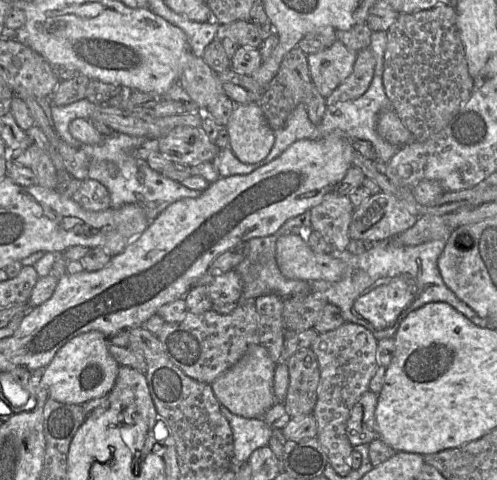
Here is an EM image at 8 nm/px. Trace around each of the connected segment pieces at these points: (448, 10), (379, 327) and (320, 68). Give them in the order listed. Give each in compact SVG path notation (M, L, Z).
M450 4L399 14L387 30L383 86L392 109L419 142L445 128L468 101L477 86L469 74L456 11Z
M448 238L432 240L416 246L401 246L393 241L374 243L371 249L362 254L351 254L348 251L338 252L346 268L342 277L334 283L312 282L314 290L324 292L328 303L340 308L345 322L364 326L371 331L376 340L394 338L402 320L412 311L431 302L445 302L463 314L473 324L478 323L479 315L467 304L461 301L444 283L439 268L438 259L442 254Z
M337 39L329 48L307 56L311 80L324 98L351 74L357 54Z

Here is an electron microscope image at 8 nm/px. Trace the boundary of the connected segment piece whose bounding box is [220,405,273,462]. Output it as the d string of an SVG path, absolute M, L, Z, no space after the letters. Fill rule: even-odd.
M224 405L220 406L220 411L232 429L235 462L247 462L254 450L269 445L273 429L263 418L241 417L230 412Z

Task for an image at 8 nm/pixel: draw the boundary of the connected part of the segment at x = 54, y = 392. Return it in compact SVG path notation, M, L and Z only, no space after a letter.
M93 330L80 334L65 343L51 362L40 373L41 385L47 390L49 398L66 404L84 404L92 399L106 396L115 385L120 365L109 352L111 338Z

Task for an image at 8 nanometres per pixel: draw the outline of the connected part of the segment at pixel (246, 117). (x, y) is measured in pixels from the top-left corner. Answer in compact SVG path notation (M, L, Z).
M257 103L235 105L226 129L232 152L245 164L262 161L274 144L274 131Z

